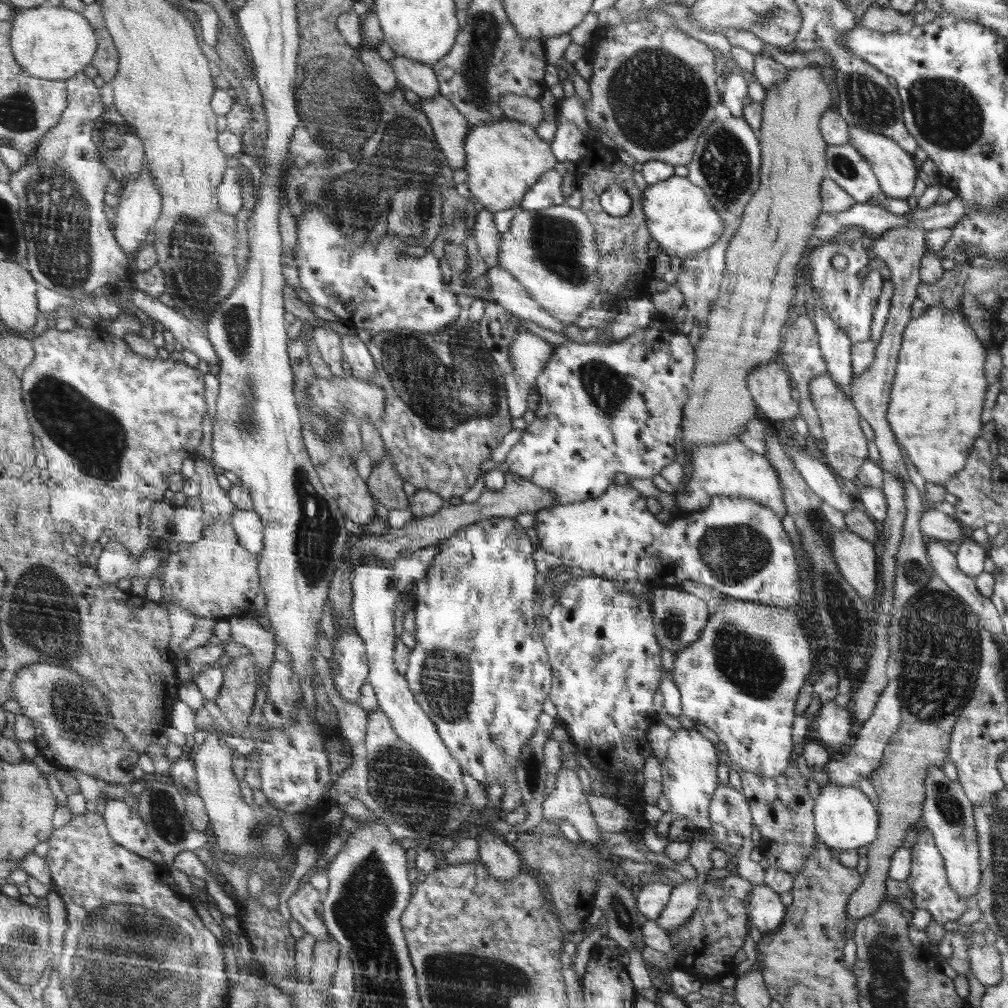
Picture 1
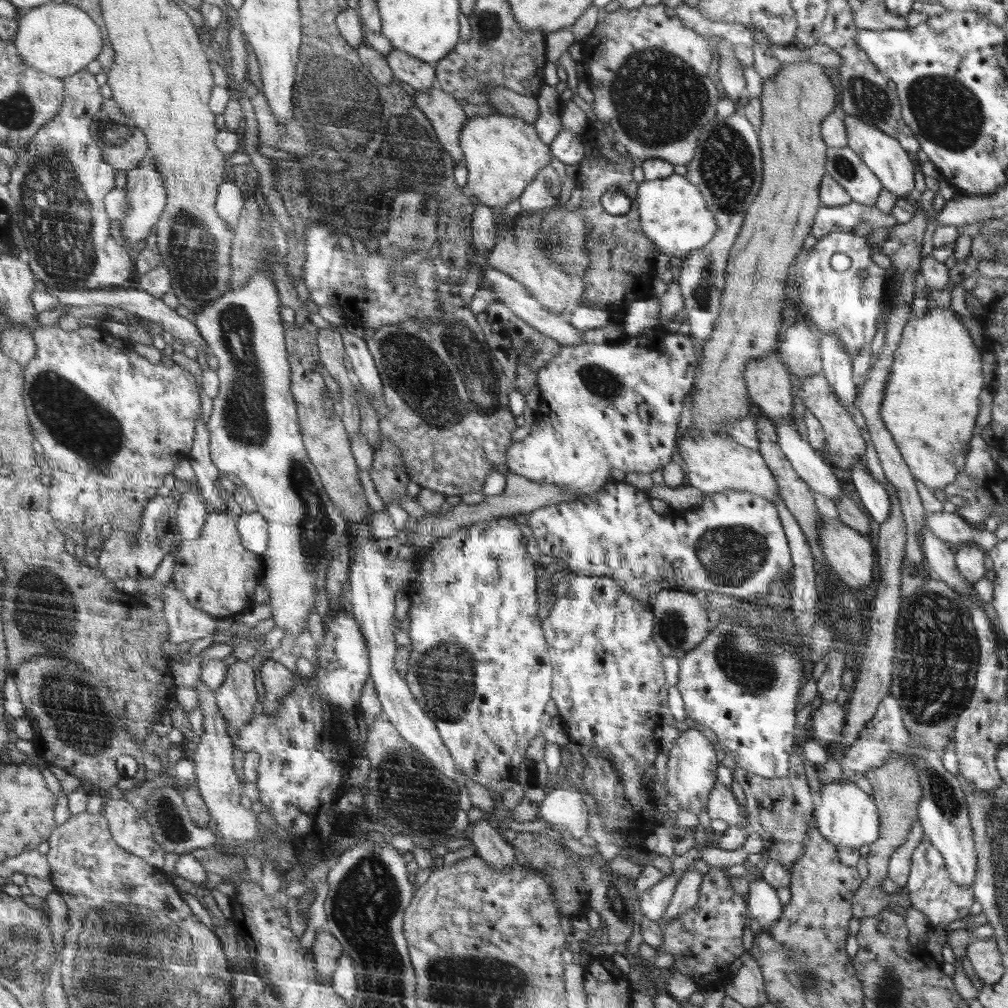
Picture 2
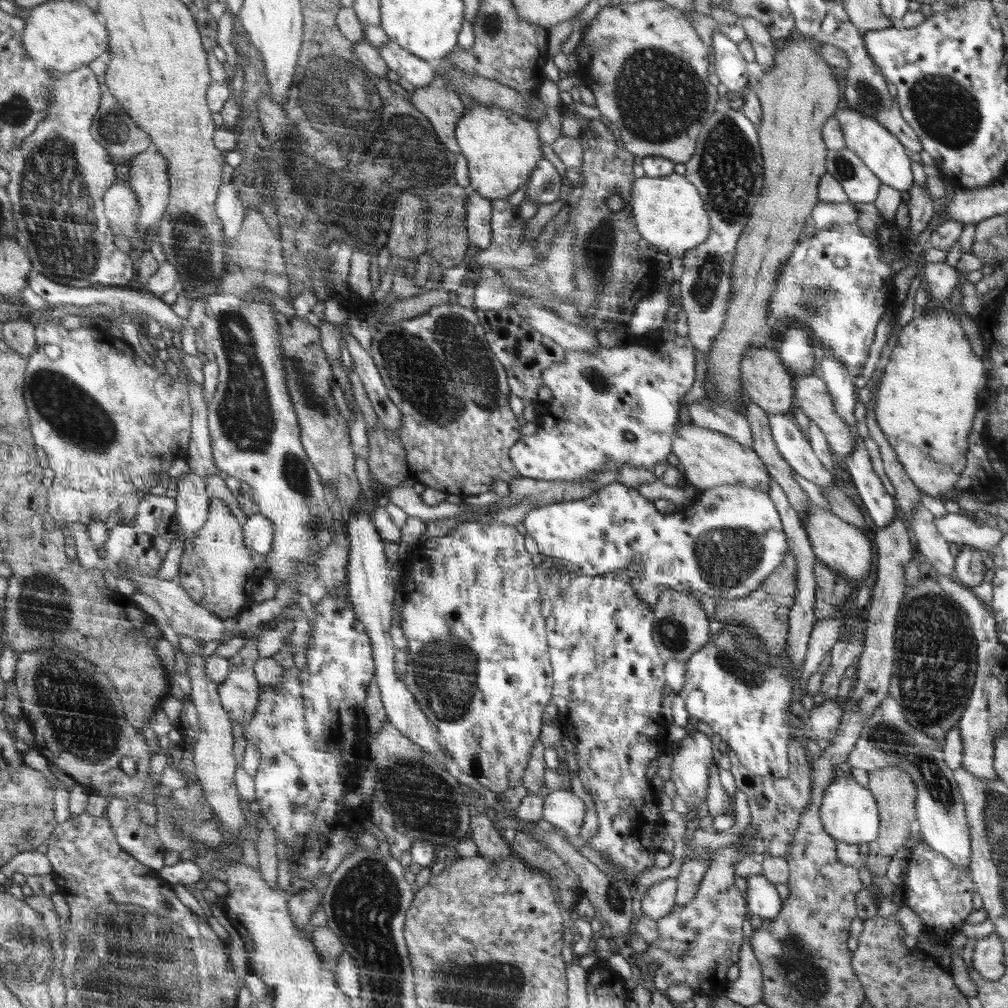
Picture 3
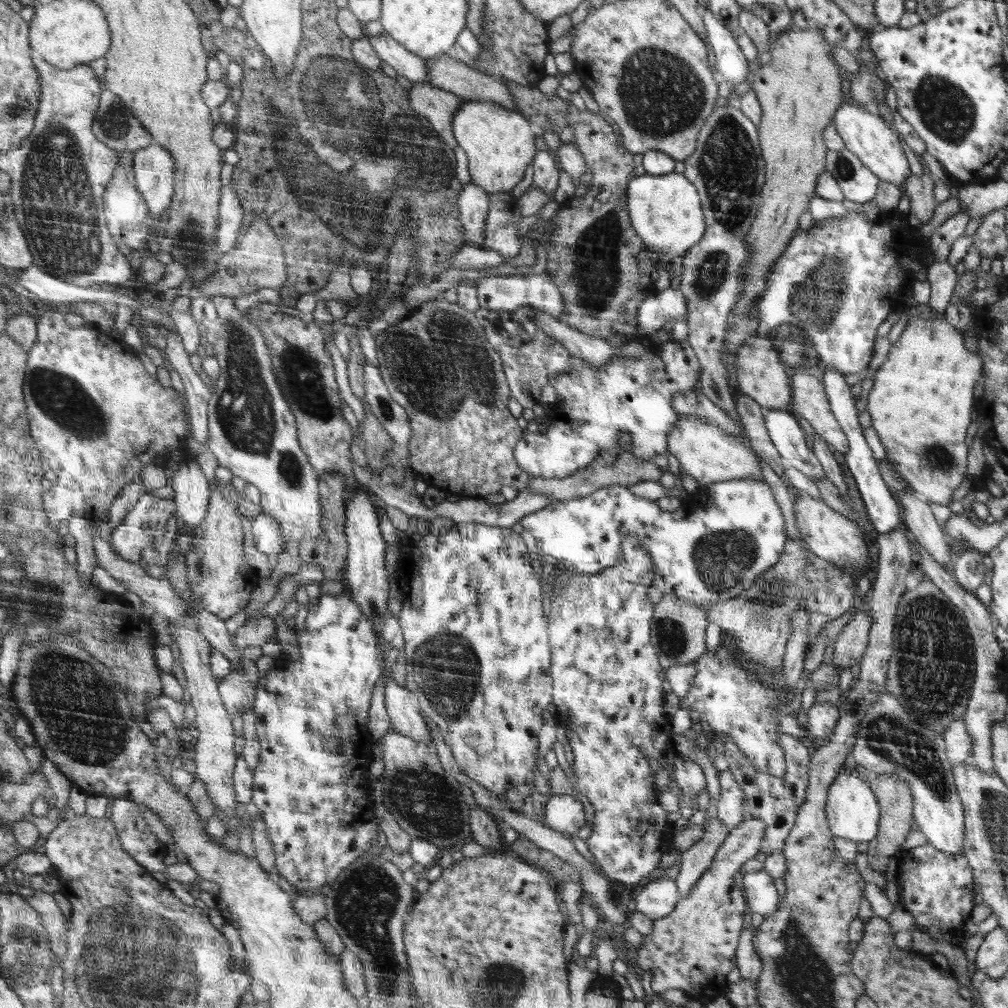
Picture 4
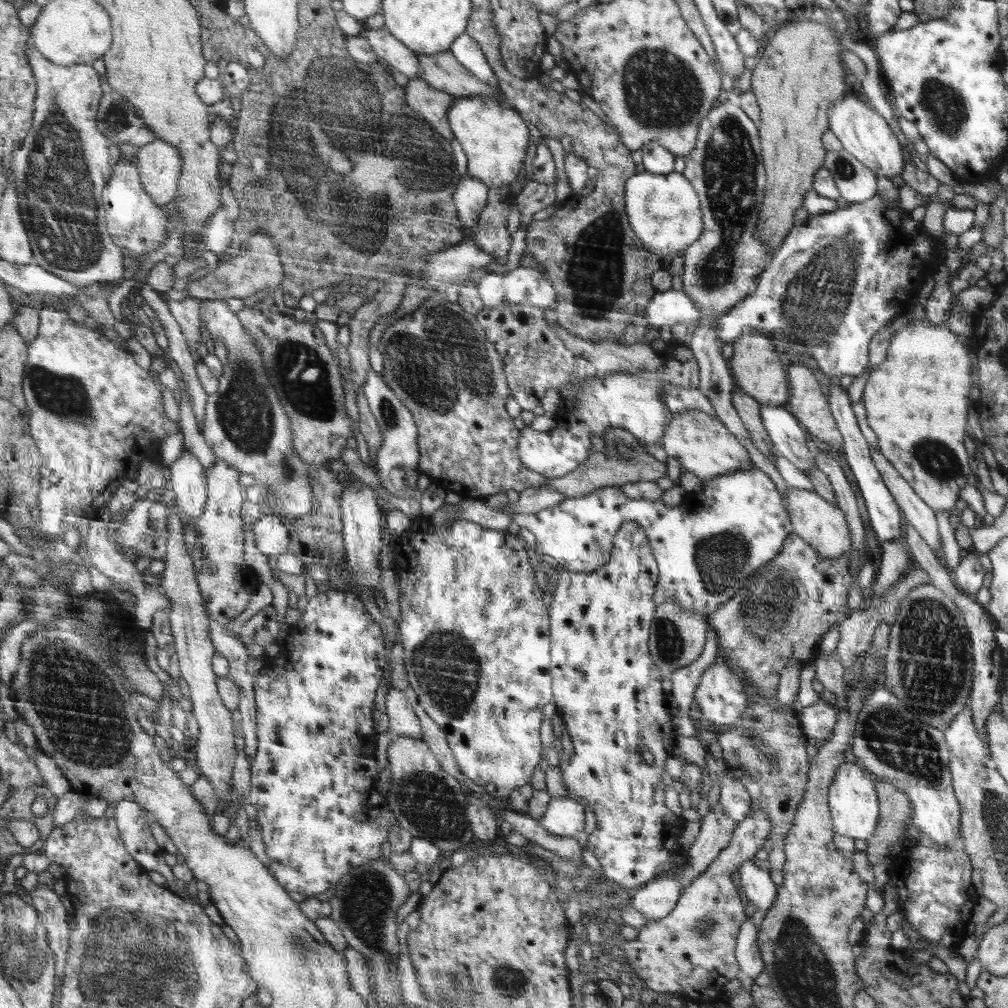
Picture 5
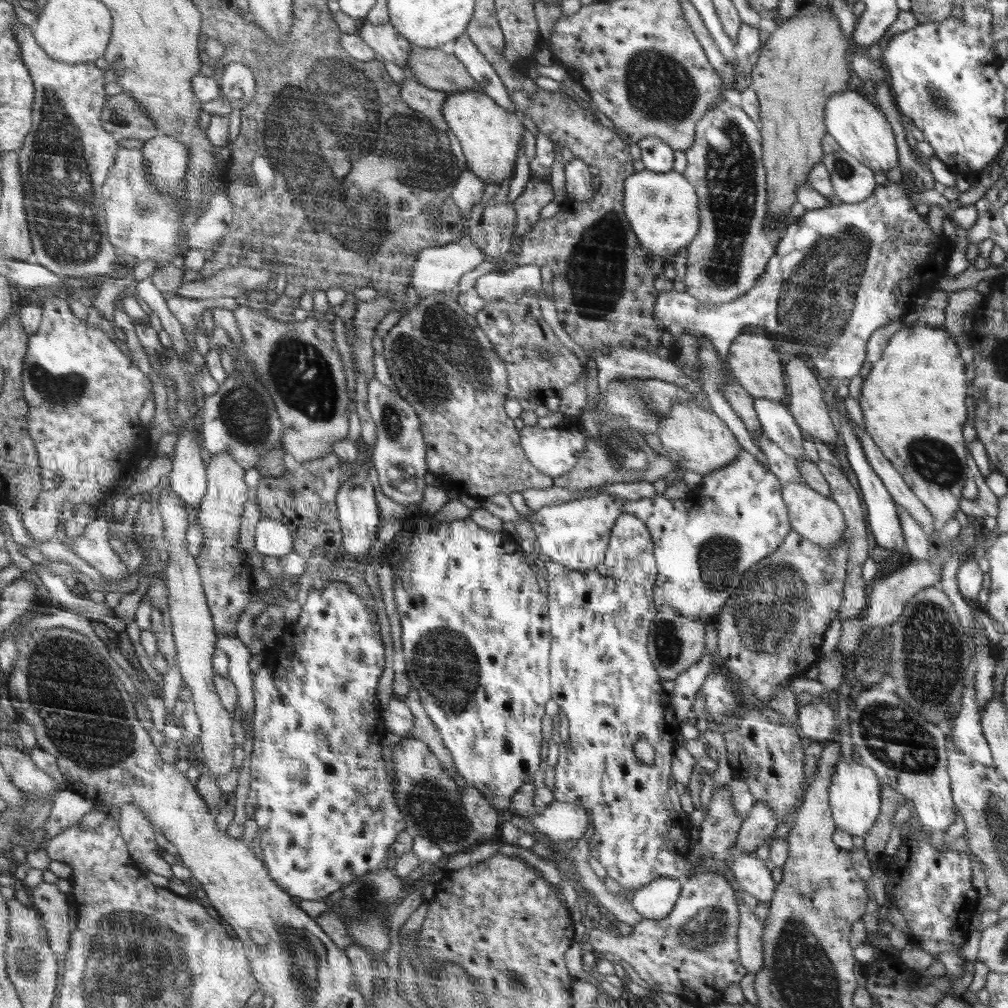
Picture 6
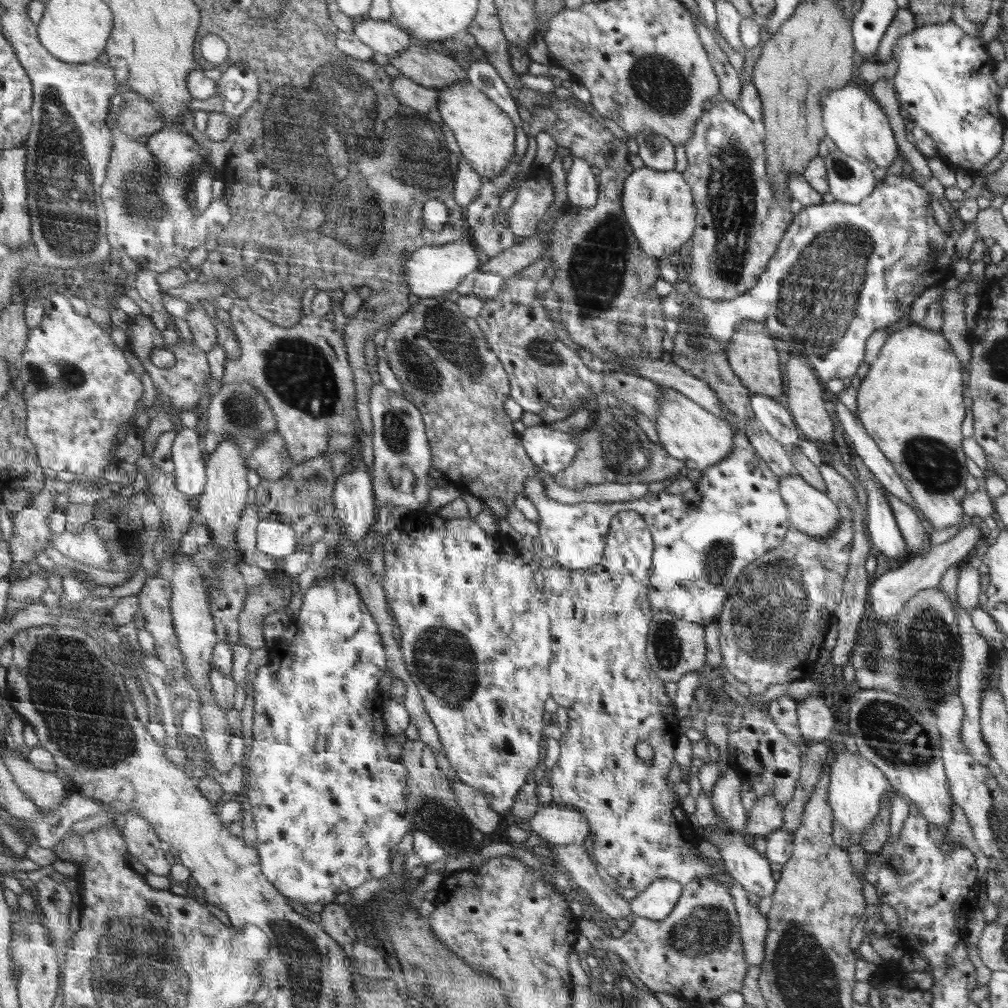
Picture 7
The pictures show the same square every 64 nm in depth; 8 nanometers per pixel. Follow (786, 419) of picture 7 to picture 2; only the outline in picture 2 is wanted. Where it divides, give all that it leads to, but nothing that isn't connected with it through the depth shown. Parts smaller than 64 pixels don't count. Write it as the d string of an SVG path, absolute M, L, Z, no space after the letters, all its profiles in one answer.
M777 418L775 433L785 457L800 477L809 483L812 491L818 491L832 502L844 495L838 478L832 473L831 464L817 455L808 440L800 437L794 425L788 425L784 419Z

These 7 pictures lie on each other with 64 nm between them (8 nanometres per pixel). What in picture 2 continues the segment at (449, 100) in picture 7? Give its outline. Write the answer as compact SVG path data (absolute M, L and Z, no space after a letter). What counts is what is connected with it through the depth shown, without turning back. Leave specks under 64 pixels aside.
M502 113L468 118L462 128L461 148L468 170L467 185L488 208L500 208L516 200L536 173L550 162L550 150L540 142L532 124Z

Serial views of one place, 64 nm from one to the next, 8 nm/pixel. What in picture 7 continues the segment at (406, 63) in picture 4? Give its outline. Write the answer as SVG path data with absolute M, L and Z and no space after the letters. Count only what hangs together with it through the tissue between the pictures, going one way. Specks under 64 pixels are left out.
M359 19L352 32L375 52L396 56L412 44L411 36L389 20Z

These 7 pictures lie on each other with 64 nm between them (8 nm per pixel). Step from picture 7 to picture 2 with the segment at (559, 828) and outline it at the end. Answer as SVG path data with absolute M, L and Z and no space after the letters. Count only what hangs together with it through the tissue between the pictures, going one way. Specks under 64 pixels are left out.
M560 772L558 786L544 797L539 806L540 818L552 825L566 828L574 839L581 839L588 830L588 806L582 802L578 789Z

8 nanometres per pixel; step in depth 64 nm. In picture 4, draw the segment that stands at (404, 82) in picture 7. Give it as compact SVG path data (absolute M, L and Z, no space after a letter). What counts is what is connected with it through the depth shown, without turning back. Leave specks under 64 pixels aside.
M420 82L410 88L409 102L414 111L425 116L433 124L442 142L450 148L455 149L458 146L456 136L453 135L453 120L454 114L462 108L464 100L428 82Z

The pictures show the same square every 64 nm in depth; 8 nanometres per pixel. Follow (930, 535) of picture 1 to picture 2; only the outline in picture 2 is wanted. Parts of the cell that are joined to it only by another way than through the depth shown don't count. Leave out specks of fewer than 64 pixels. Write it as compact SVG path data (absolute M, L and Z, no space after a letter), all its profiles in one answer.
M942 511L937 513L927 513L925 517L926 526L949 545L961 545L966 542L973 542L980 549L988 552L996 546L996 535L980 526L972 526L964 520L958 513Z

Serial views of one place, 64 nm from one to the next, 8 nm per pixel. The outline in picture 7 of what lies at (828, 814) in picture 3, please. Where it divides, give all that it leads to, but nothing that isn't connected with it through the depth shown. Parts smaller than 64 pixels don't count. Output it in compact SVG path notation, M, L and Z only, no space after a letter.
M837 745L831 757L828 804L833 810L833 818L850 833L862 834L880 812L884 795L886 792L893 791L893 786L882 770L860 753L852 753L843 746Z

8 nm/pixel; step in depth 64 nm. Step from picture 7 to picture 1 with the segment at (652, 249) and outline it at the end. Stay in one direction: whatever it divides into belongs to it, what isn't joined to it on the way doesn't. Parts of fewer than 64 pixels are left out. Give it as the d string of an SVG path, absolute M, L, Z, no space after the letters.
M672 175L668 180L647 185L643 193L642 211L646 214L649 234L668 256L690 258L694 253L709 249L725 232L726 223L722 223L722 216L712 209L704 190L686 177Z

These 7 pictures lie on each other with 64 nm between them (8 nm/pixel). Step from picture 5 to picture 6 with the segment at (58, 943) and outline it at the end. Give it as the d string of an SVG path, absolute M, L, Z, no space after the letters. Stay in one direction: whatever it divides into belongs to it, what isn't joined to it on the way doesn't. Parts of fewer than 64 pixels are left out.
M45 881L32 889L30 893L49 930L53 950L57 952L62 962L66 962L73 946L72 926L70 926L71 896L62 892L58 884Z

